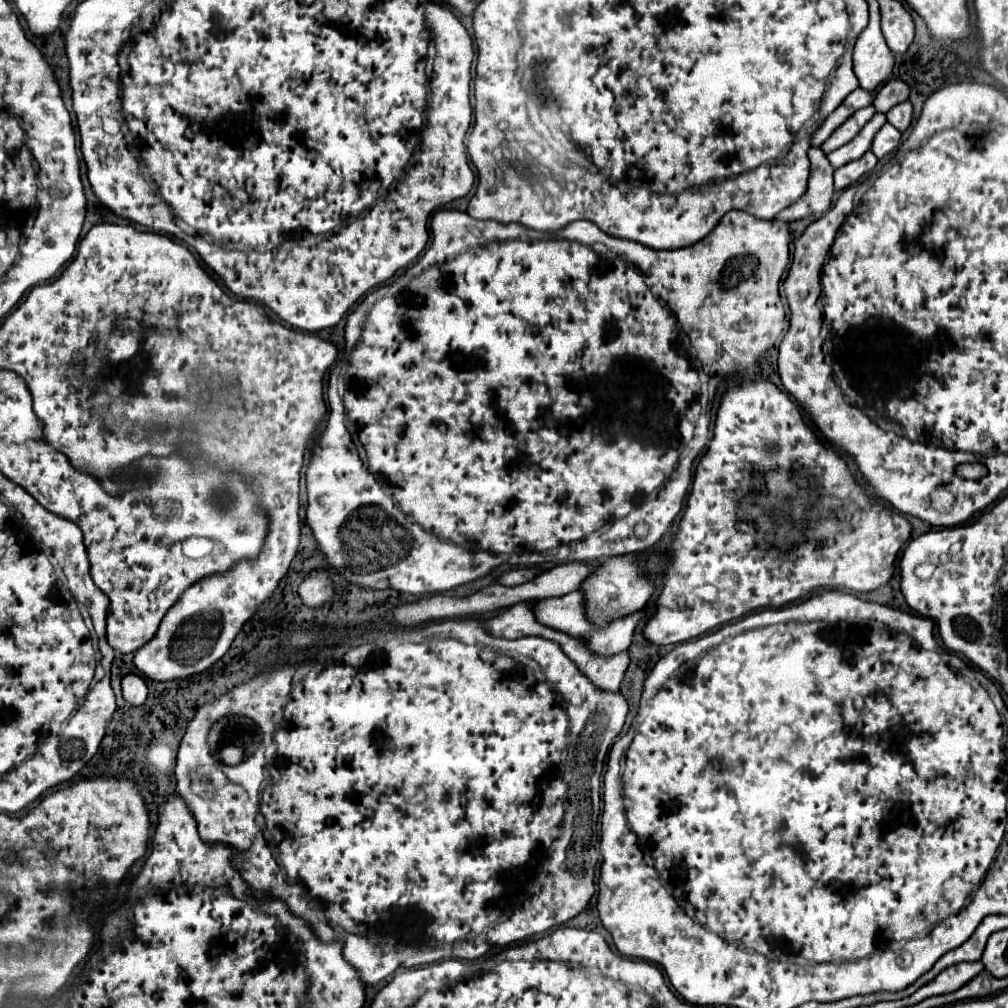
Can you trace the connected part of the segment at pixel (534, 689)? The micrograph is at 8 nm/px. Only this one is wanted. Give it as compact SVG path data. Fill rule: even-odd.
M446 619L444 621L435 621L430 622L425 627L420 626L412 629L390 629L390 631L362 631L360 628L353 629L352 633L348 633L347 636L341 637L338 641L338 644L342 644L346 642L349 638L352 643L356 643L356 647L354 649L350 649L350 651L346 651L342 657L338 657L336 661L332 661L332 663L320 663L320 661L313 661L309 660L305 663L305 665L290 667L288 663L278 663L276 665L276 669L274 671L266 671L266 673L260 673L260 675L256 675L254 679L250 679L248 683L242 683L242 685L238 685L238 687L234 687L232 691L228 691L226 695L222 695L222 697L218 697L216 701L212 701L212 703L206 703L204 707L200 707L198 711L196 711L196 715L192 717L192 721L188 723L188 729L186 729L186 735L182 737L182 743L180 743L180 749L178 749L178 761L176 761L176 791L182 795L182 799L186 801L186 805L192 809L192 813L194 813L194 817L196 817L196 821L198 821L198 831L200 831L200 837L206 841L222 841L222 843L230 843L232 847L238 847L240 851L242 851L242 857L238 857L236 859L236 865L240 867L240 871L242 871L242 877L252 885L252 889L254 889L254 893L256 895L260 895L260 897L280 897L280 899L284 899L286 903L288 903L288 907L290 907L290 911L292 913L296 913L298 917L304 917L310 925L312 925L312 929L316 931L316 935L320 937L320 939L338 939L338 935L336 935L336 927L340 927L340 929L344 929L346 931L346 949L344 949L344 955L346 955L346 959L356 967L356 971L360 973L360 979L364 981L364 983L370 983L370 985L374 985L374 983L378 983L378 981L382 981L384 977L388 977L388 975L392 975L398 967L418 967L418 965L428 965L428 963L434 963L434 961L442 961L442 959L452 959L452 957L458 957L458 959L468 959L468 961L472 961L472 959L478 959L478 957L482 957L482 955L486 955L492 947L506 947L506 945L510 945L510 943L518 943L518 941L526 941L526 939L532 939L532 937L536 937L536 935L544 935L550 927L554 927L554 925L560 925L560 923L566 923L568 919L572 919L572 917L576 917L580 911L584 911L584 907L588 905L588 901L590 901L590 897L594 895L594 891L596 891L596 887L594 887L594 867L596 867L596 861L598 861L598 815L600 815L600 775L602 775L602 769L604 769L604 759L608 755L610 751L610 747L612 743L614 743L614 739L616 739L616 735L620 733L620 729L622 729L622 725L624 725L624 719L626 719L626 713L628 713L628 703L626 703L626 699L620 695L620 693L608 693L608 691L598 691L596 687L592 687L590 685L590 681L576 669L576 665L562 653L562 649L556 645L556 643L552 643L552 641L548 641L548 639L542 639L542 637L522 637L522 639L516 639L516 641L508 641L508 639L496 639L496 637L492 637L492 635L488 635L482 627L480 627L480 620L476 619ZM458 631L466 631L466 635L470 635L470 639L474 639L474 643L470 643L468 639L464 641L464 639L460 639L458 637ZM362 637L368 637L368 643L364 643L362 641ZM512 655L522 655L522 663L518 663L516 659L512 659ZM228 745L236 745L236 747L242 747L244 749L244 761L242 763L238 763L238 765L224 765L222 763L222 759L220 759L220 751L224 749L224 747L228 747ZM272 748L273 753L275 756L276 761L272 761L272 763L268 765L272 765L272 769L270 769L270 775L272 775L272 779L270 779L270 783L262 789L262 797L260 797L260 801L262 801L262 815L264 815L264 819L266 819L266 827L272 831L272 847L268 845L268 841L264 839L264 835L262 835L262 831L260 831L260 825L258 825L258 807L260 807L259 803L259 794L260 785L264 781L264 771L266 771L266 757L264 757L264 751L266 749ZM566 749L566 769L564 769L564 775L560 773L560 769L558 769L558 763L560 763L560 755L562 755L562 751ZM202 765L214 765L214 767L218 767L224 775L226 775L226 779L228 779L228 783L222 787L222 789L218 789L216 791L216 795L214 797L207 796L206 788L200 787L200 793L194 793L194 788L196 785L199 785L201 780L198 780L198 769L202 767ZM536 849L540 849L544 855L543 866L539 867L534 874L529 876L529 880L532 881L540 881L542 882L542 887L538 893L532 896L527 896L522 903L522 906L518 907L516 911L508 917L508 919L504 919L502 923L498 923L498 913L500 913L500 909L498 909L498 893L504 893L506 889L504 889L504 877L511 877L511 871L514 875L518 875L522 869L524 869L524 865L532 859L532 851L536 851ZM482 933L486 933L486 939L470 939L472 935L480 935L482 937Z

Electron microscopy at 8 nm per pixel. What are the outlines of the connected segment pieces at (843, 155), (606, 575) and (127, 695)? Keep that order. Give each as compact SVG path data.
M876 113L850 143L846 143L846 145L842 145L840 149L836 149L836 151L832 151L832 153L826 155L828 161L830 161L830 165L832 165L834 169L838 169L838 167L842 167L844 163L850 163L850 161L860 159L860 157L870 149L876 131L878 131L884 123L886 123L886 115L884 115L884 113Z
M624 555L624 557L606 559L596 571L592 571L592 575L580 585L578 591L584 597L584 603L586 603L584 607L586 607L586 615L590 615L588 617L590 623L596 627L602 627L602 625L608 625L610 621L616 621L620 617L626 617L644 609L646 601L654 593L654 587L650 581L638 575L636 557Z
M126 675L122 679L122 693L124 693L124 699L132 705L142 705L146 701L146 695L148 695L148 687L146 687L146 681L140 677L140 675Z

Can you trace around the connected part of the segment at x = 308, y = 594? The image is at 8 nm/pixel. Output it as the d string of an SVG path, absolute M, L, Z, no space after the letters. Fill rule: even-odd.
M312 569L310 575L300 583L298 595L308 607L322 607L334 597L334 581L326 569Z

